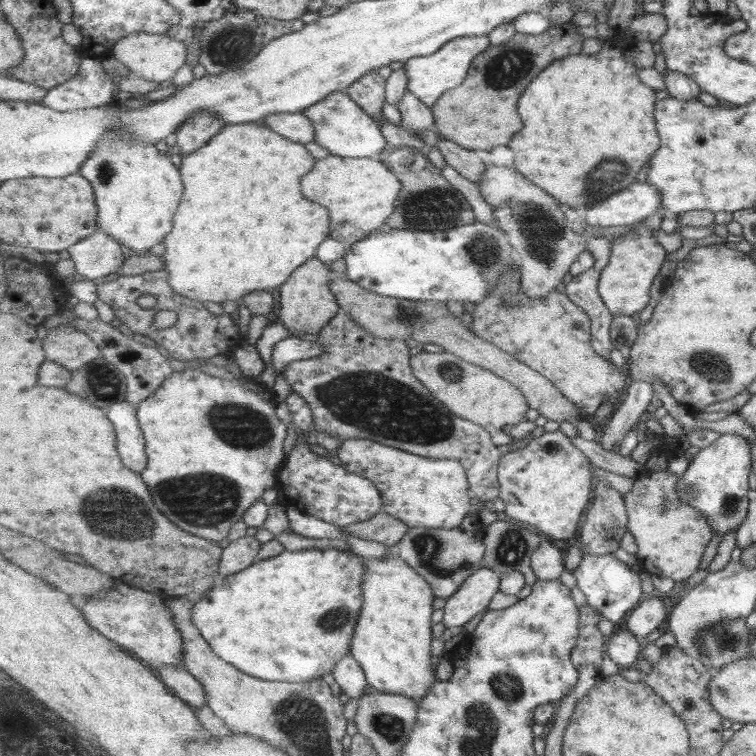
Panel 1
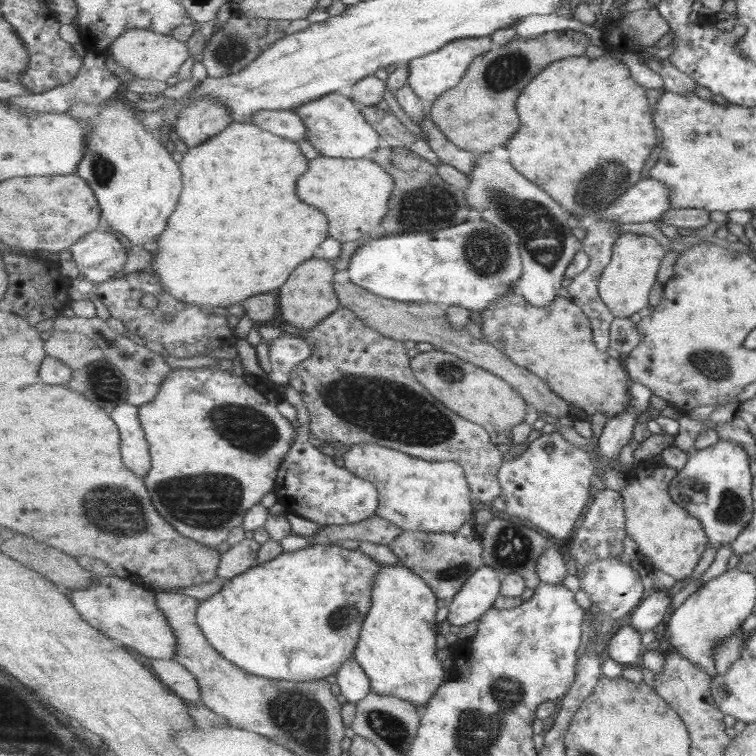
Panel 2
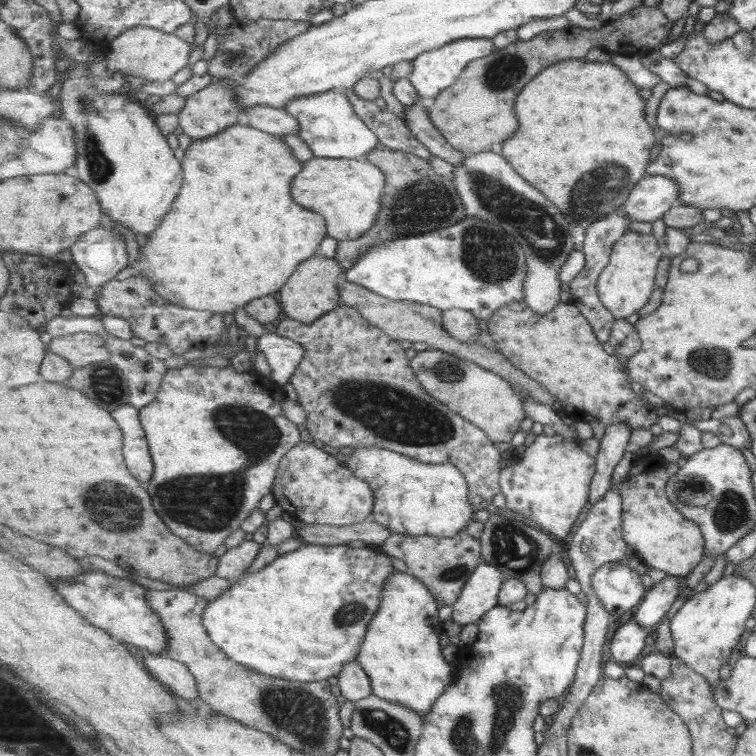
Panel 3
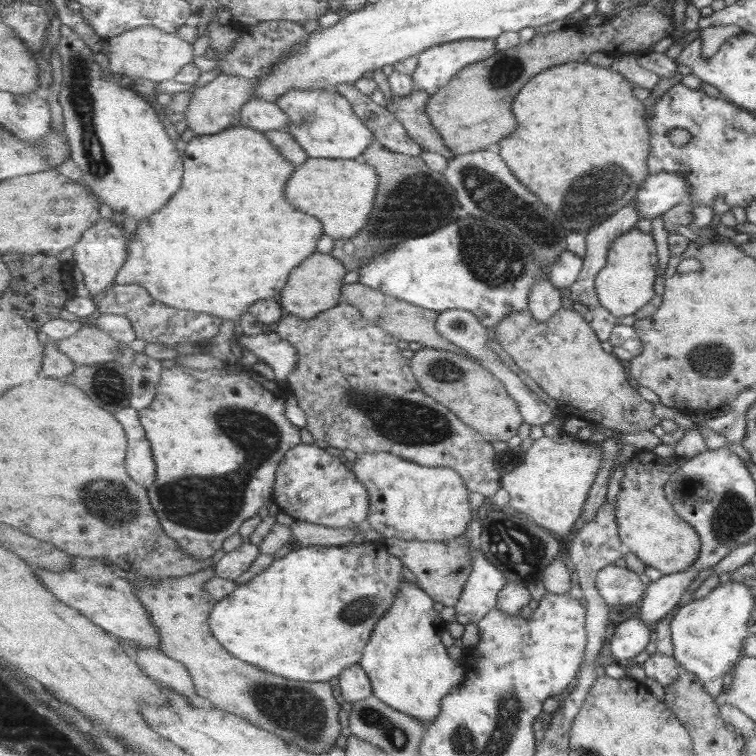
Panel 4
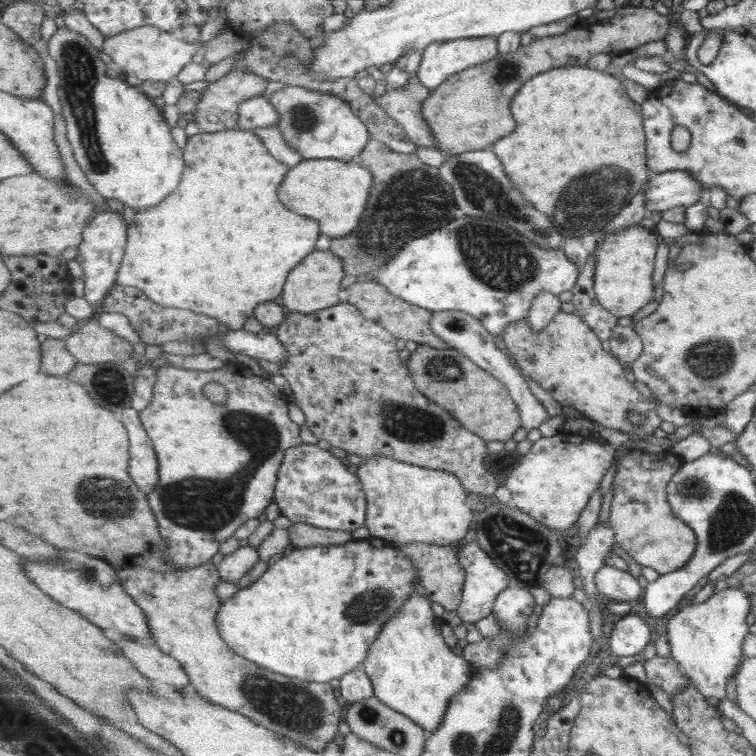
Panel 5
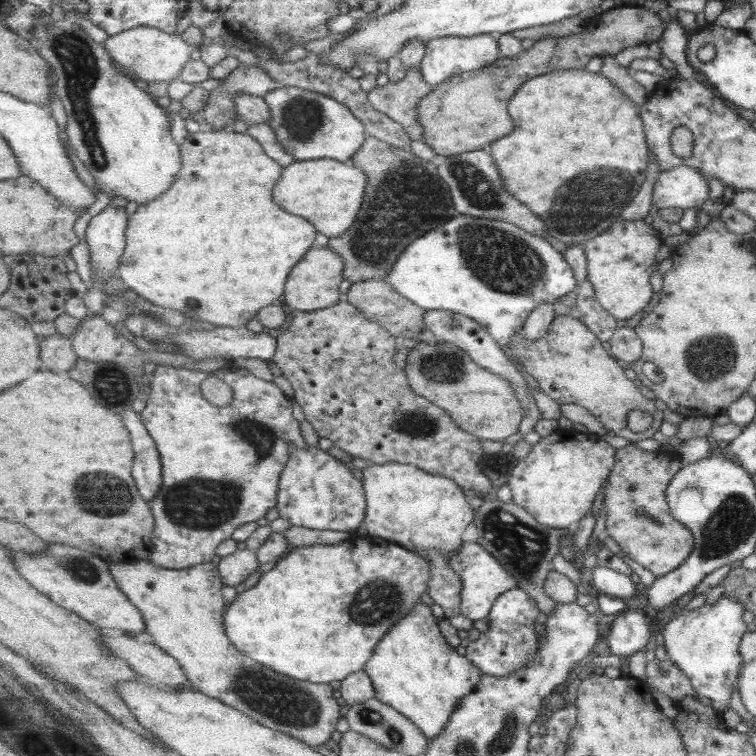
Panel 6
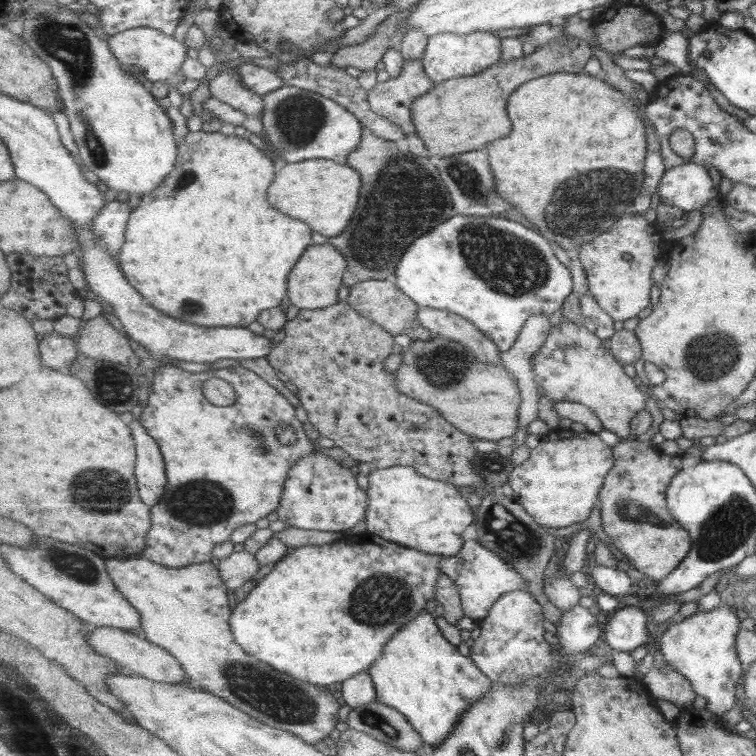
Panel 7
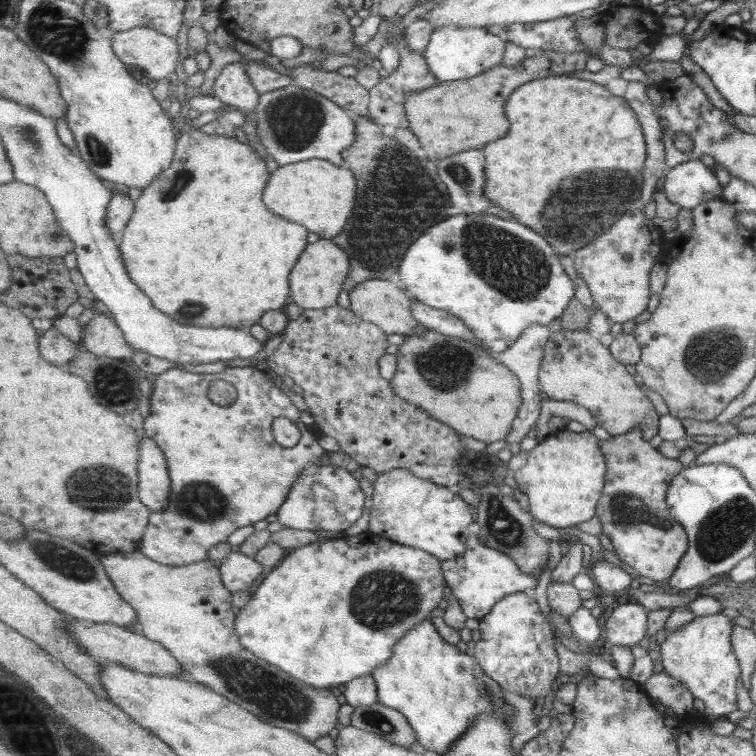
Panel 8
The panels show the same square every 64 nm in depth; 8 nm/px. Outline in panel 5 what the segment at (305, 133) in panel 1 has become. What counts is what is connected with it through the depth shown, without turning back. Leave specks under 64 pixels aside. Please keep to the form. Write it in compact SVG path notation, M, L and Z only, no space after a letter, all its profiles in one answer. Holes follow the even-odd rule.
M264 95L246 100L240 106L239 128L252 131L254 128L277 127L281 113Z

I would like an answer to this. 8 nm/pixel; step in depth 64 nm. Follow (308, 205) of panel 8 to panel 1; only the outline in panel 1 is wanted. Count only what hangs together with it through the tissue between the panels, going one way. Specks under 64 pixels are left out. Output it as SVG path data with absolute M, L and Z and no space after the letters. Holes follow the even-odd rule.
M331 155L318 160L316 168L302 179L301 189L305 197L330 211L330 236L351 246L367 239L373 230L379 230L387 222L387 218L397 210L403 184L381 160Z

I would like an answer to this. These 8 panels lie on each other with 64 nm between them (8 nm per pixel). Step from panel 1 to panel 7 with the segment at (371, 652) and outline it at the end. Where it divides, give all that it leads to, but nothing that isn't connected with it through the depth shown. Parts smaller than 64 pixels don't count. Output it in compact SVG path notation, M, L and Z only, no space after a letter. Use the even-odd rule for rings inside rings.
M425 611L411 620L389 640L384 655L368 672L376 687L377 700L402 712L423 735L426 749L432 750L445 742L461 715L492 691L492 680L456 646L443 638L435 618Z

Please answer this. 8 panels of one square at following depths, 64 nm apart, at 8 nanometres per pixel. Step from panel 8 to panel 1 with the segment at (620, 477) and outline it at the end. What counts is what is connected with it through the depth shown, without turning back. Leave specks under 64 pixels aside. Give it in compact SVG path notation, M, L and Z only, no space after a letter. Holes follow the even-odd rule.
M646 469L624 494L626 530L632 534L637 547L634 560L674 583L685 581L698 569L704 548L712 537L707 519L677 497L675 484L677 478L669 470Z

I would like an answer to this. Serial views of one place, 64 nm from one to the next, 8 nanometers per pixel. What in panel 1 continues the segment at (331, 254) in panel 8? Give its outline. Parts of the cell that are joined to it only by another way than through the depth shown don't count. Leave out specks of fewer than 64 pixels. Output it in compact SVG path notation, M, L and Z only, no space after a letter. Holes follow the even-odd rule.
M317 257L298 267L280 287L279 321L297 337L318 336L341 310L340 303L330 287L332 280L328 265Z

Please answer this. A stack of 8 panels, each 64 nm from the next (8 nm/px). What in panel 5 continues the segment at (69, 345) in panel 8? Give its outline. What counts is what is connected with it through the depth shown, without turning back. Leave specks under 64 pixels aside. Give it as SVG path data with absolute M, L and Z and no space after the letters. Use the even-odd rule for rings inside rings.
M47 338L42 342L42 362L47 374L65 376L75 370L77 358L67 350L65 339Z

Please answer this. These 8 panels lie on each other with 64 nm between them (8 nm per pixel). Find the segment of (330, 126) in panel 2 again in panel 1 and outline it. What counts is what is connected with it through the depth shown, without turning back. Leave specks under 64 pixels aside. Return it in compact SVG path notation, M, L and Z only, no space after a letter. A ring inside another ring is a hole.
M333 93L315 106L305 108L303 113L313 121L316 143L329 150L333 156L349 159L372 158L390 147L375 118L361 108L361 105L347 93Z

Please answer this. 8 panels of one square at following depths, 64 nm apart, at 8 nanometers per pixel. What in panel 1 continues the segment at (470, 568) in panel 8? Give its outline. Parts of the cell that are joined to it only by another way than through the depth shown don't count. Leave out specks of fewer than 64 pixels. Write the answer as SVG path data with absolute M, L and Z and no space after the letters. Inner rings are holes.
M481 567L476 570L455 595L446 600L442 623L445 628L465 626L473 616L488 608L491 598L500 591L501 578L491 568Z

